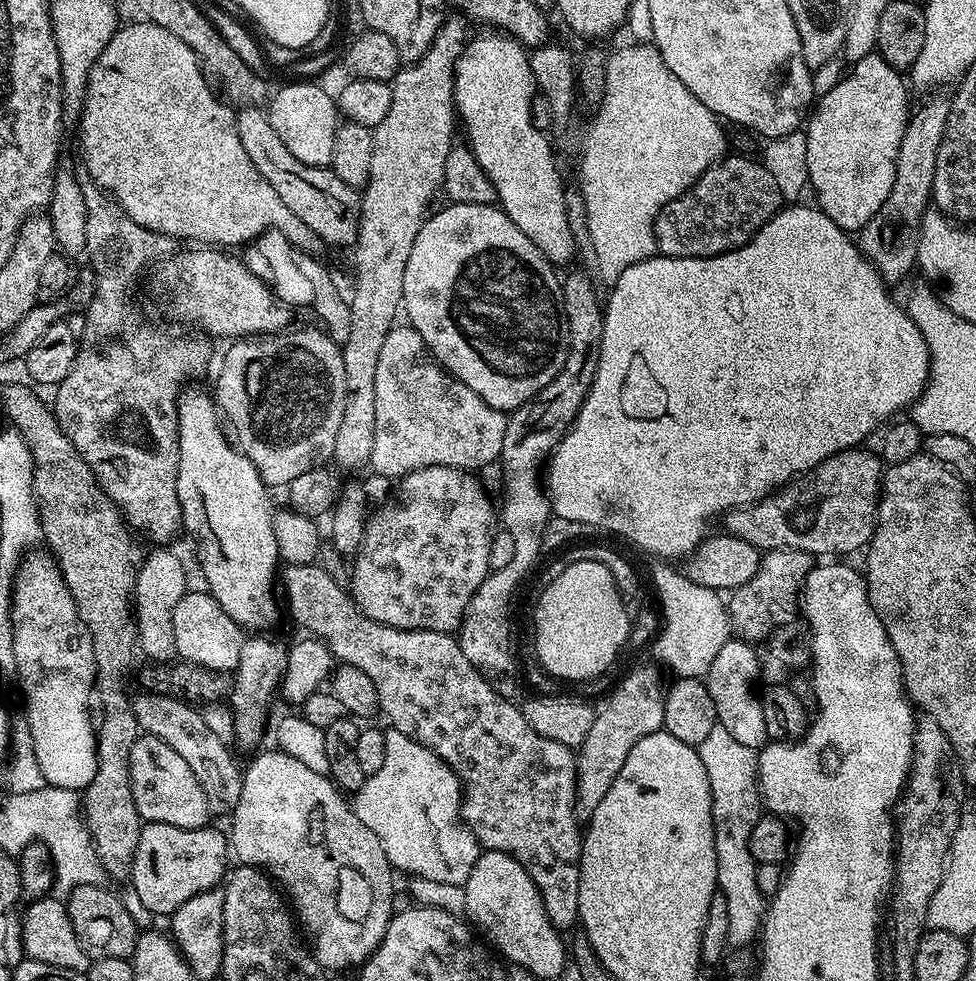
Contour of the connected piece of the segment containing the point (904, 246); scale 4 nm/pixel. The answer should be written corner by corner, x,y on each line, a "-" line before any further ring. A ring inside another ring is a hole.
928,100
913,111
902,134
902,146
898,150
898,166
894,174
894,187
882,202
882,210
870,218
870,222
858,233
860,251
880,271
885,284
895,286
916,263
916,237
920,235
920,222
929,211
934,186
934,170
938,162
938,146
946,130
949,101

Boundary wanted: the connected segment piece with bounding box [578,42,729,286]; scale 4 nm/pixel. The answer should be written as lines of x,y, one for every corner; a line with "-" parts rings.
628,42
625,48
620,48
612,57
611,55
607,57
604,66
603,95
598,100
598,106
600,106
600,109
597,110
596,117
589,122
588,133
584,136
584,145
580,148
580,179
578,179
578,185
585,196
586,219
589,223
590,237
593,238
594,249
597,254
596,272
605,280
605,285
611,286
615,284
616,279
623,272
630,270
630,266
634,266
643,260
650,260
657,255
654,222
656,215
662,210
662,206
666,206
671,200
683,194
711,164
720,163
729,148
728,140
724,137
725,125
706,105
698,102
698,98
694,98
694,94
690,94
690,90
686,90
686,86
682,86
682,82
675,76
674,70
665,66
664,59
660,57
660,51
648,42

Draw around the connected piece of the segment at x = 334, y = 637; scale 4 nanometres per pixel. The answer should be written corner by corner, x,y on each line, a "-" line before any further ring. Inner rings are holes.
319,563
314,564
284,564
282,568
282,596
288,599
288,608
292,611
292,616
305,628
304,632
311,634
318,640
323,640
326,647
332,652
333,657
339,663
358,666
358,670
363,670
374,682
374,690
378,690
379,711
388,715
388,724
391,727
402,730
414,742
434,750
444,762
456,771
456,777
460,779
462,789
462,799
460,802
460,815
464,817
465,824
474,834
474,838
481,846
481,849
490,851
500,851
502,854
514,857
521,864
533,879
534,886
537,887
544,900
545,914
553,926
559,930
565,928
576,928
580,915
578,914
578,882
580,881
580,846
582,843
582,824
576,818
576,752
565,746
562,742
554,742
554,738
542,738
530,726
530,722
524,717
523,711
519,707
512,705
511,699
505,698
500,693
492,689
491,684
478,674
478,670
462,654
462,646
455,635
447,632
435,632
434,630
406,630
405,628
395,628
386,624
374,622
356,605
352,599
352,593
347,587
344,588
327,572
320,568

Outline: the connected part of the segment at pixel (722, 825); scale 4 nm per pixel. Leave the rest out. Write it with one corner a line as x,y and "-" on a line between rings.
719,722
698,746
702,766
706,766
706,778
710,782
712,795
712,821
714,822
714,842
717,889
726,898
729,929
728,945
731,949
751,945
759,935
767,911
765,893
756,885
756,860
750,852
750,830
762,815
760,786
756,783
757,749
738,742

